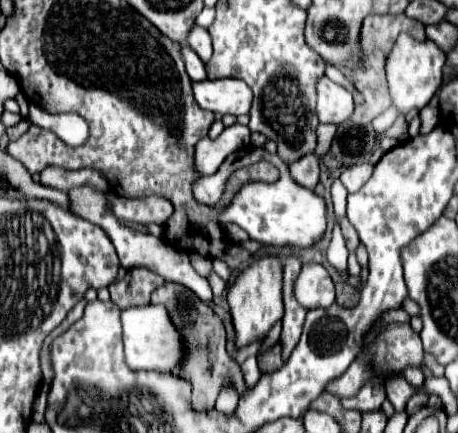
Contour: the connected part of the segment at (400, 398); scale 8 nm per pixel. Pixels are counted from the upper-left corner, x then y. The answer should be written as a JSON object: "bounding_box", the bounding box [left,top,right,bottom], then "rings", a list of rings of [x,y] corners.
{"bounding_box":[386,377,420,413],"rings":[[[390,377],[386,381],[387,399],[394,405],[394,409],[400,413],[406,407],[406,401],[410,399],[410,395],[414,395],[420,387],[412,387],[408,385],[408,381],[404,377]]]}

